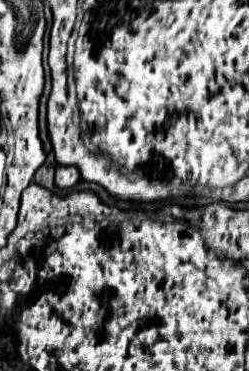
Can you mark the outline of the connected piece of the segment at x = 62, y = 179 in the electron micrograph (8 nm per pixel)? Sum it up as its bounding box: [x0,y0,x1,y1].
[56,166,80,188]

